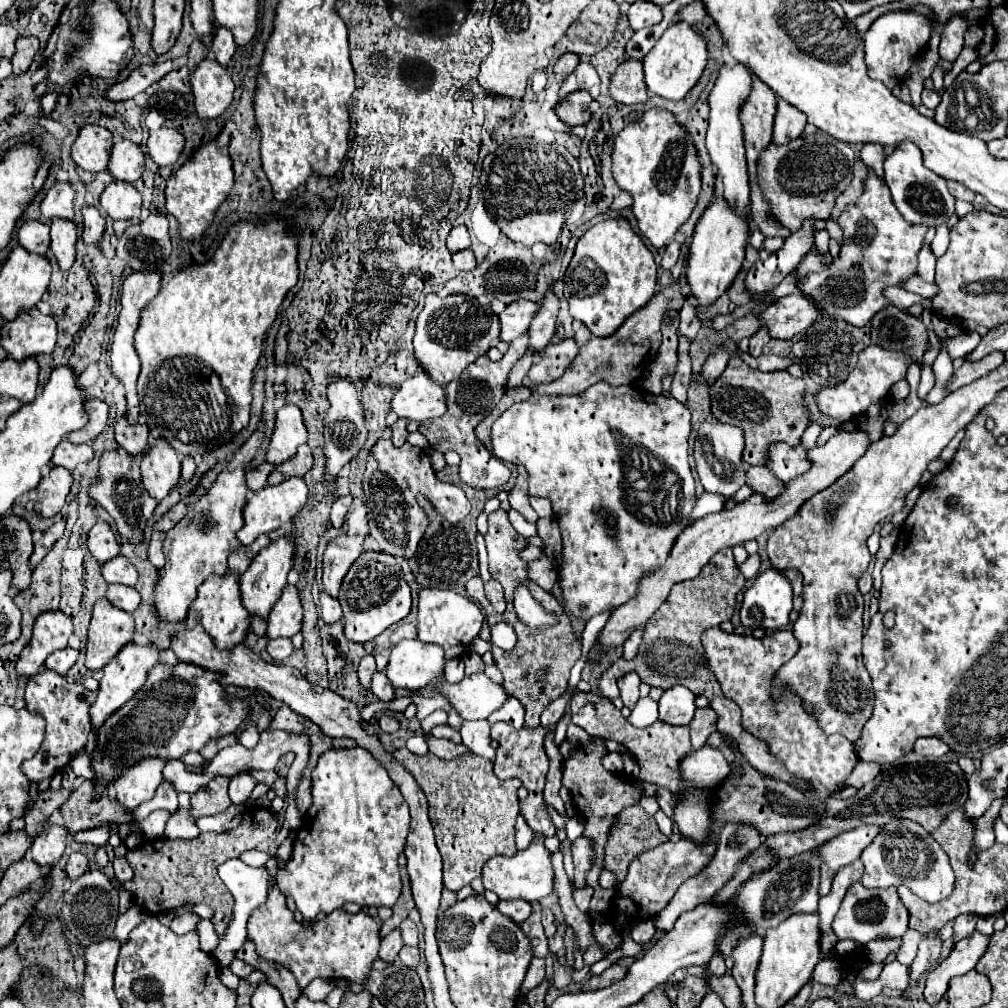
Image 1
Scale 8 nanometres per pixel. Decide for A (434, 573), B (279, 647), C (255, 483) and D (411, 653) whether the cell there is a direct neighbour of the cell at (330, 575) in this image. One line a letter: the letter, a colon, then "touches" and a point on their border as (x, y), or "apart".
A: apart
B: apart
C: apart
D: apart

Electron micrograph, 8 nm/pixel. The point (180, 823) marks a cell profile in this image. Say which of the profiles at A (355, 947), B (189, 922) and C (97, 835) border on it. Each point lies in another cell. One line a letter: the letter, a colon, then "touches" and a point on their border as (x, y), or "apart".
A: apart
B: apart
C: apart

